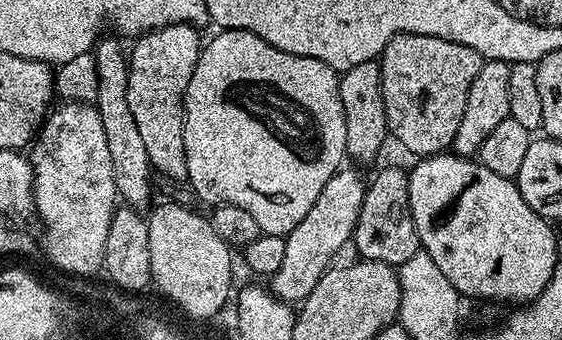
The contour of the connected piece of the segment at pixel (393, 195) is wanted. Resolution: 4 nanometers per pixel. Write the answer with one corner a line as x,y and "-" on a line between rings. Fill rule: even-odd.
387,165
375,178
370,178
367,193
361,203
361,215
355,224
353,246
364,261
376,261
386,265
399,265
421,250
419,236
409,207
409,173

